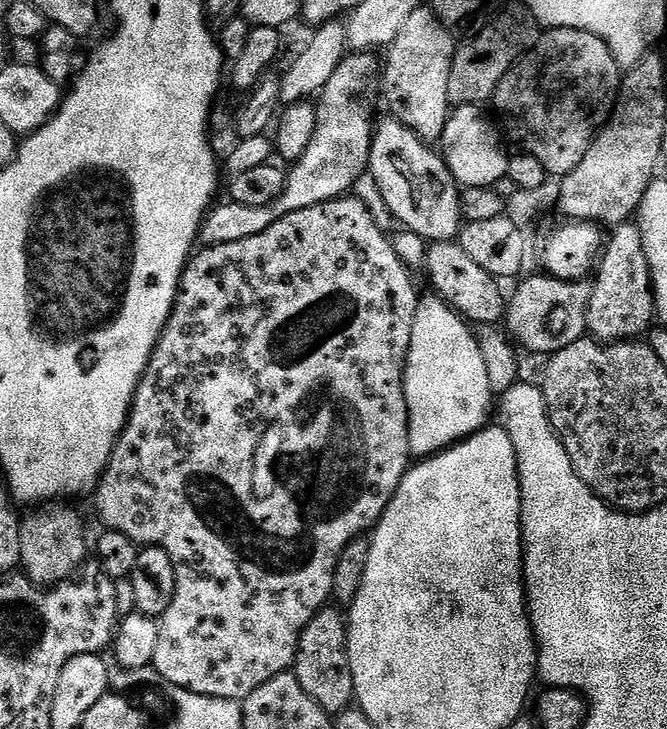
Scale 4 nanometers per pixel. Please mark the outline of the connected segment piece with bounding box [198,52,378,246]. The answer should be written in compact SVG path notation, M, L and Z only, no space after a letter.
M352 52L334 70L330 82L318 94L315 101L318 126L314 126L314 142L306 146L306 154L287 169L284 189L274 202L264 208L244 204L219 204L209 211L200 228L199 243L204 246L242 242L242 238L254 238L262 230L270 230L274 222L286 218L286 214L298 214L298 210L310 210L310 206L325 204L349 195L356 183L369 171L372 153L372 104L368 99L378 88L378 60L372 52Z

